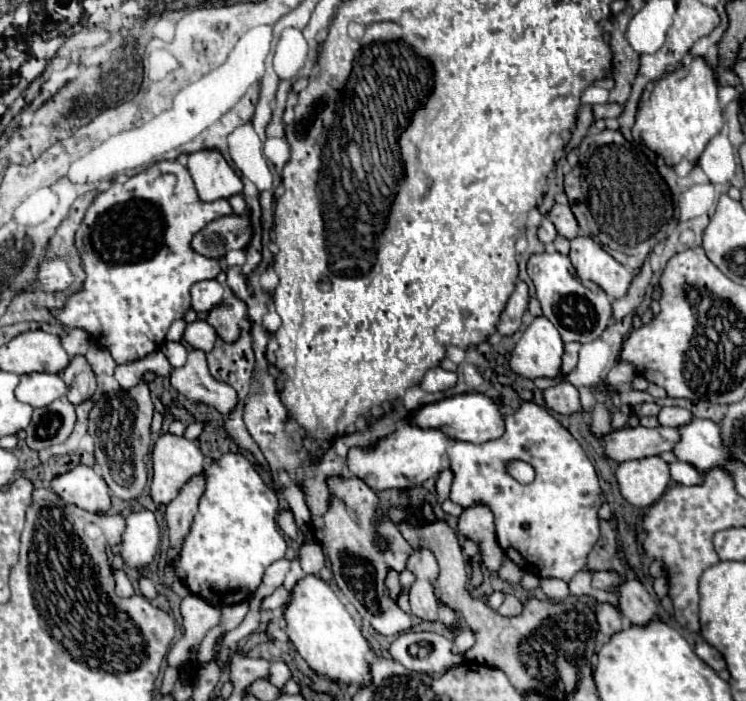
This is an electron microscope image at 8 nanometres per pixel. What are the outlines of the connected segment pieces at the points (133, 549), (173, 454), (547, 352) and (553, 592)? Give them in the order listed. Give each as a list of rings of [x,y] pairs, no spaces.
[[[148,509],[132,511],[126,515],[126,529],[118,545],[112,547],[126,567],[144,571],[156,557],[160,547],[160,527],[156,515]]]
[[[164,433],[156,439],[156,443],[152,445],[152,461],[154,461],[154,479],[152,479],[152,485],[150,485],[150,497],[156,505],[166,505],[170,503],[172,499],[178,497],[178,491],[194,477],[194,475],[200,475],[204,465],[204,457],[200,453],[200,449],[184,439],[184,437],[176,437],[172,433]]]
[[[534,317],[512,351],[510,367],[528,379],[558,377],[562,353],[564,343],[558,329],[546,317]]]
[[[542,579],[540,581],[540,587],[544,589],[544,593],[554,599],[554,601],[562,601],[570,595],[568,591],[568,583],[564,583],[562,579]]]

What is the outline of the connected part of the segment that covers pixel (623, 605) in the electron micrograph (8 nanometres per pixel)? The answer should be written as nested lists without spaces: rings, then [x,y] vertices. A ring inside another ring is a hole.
[[[636,577],[626,579],[626,583],[618,587],[618,597],[620,597],[620,609],[632,625],[644,627],[646,623],[658,619],[658,605],[652,601],[650,593]]]

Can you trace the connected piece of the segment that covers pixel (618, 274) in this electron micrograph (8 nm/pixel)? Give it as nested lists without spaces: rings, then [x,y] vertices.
[[[574,237],[570,241],[568,257],[574,263],[576,275],[584,281],[594,281],[610,299],[626,295],[632,281],[630,271],[590,237]]]

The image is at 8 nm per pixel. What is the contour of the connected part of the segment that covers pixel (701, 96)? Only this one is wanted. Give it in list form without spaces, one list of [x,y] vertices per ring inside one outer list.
[[[696,57],[690,65],[666,73],[654,83],[650,97],[640,105],[632,135],[636,143],[646,145],[650,151],[664,157],[666,165],[674,167],[682,159],[696,163],[706,143],[722,129],[722,125],[724,117],[718,103],[714,71],[706,67],[702,57]]]

